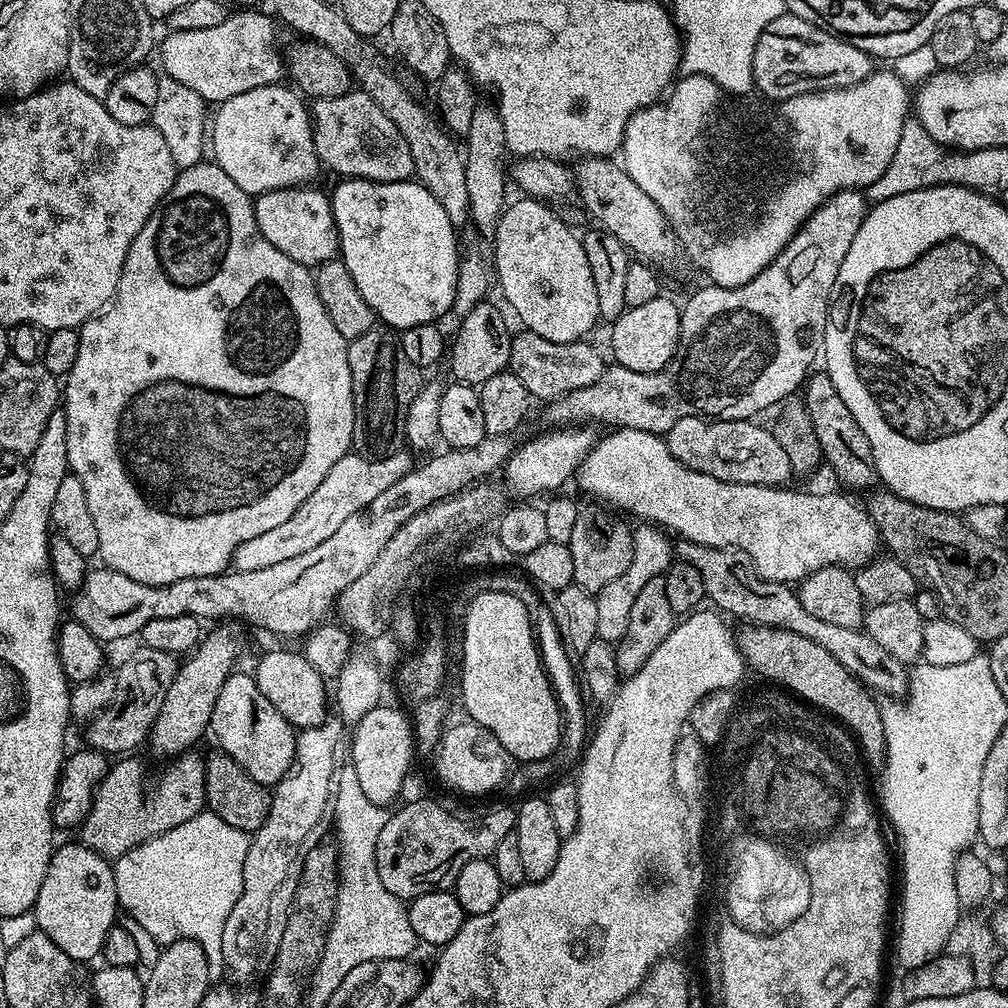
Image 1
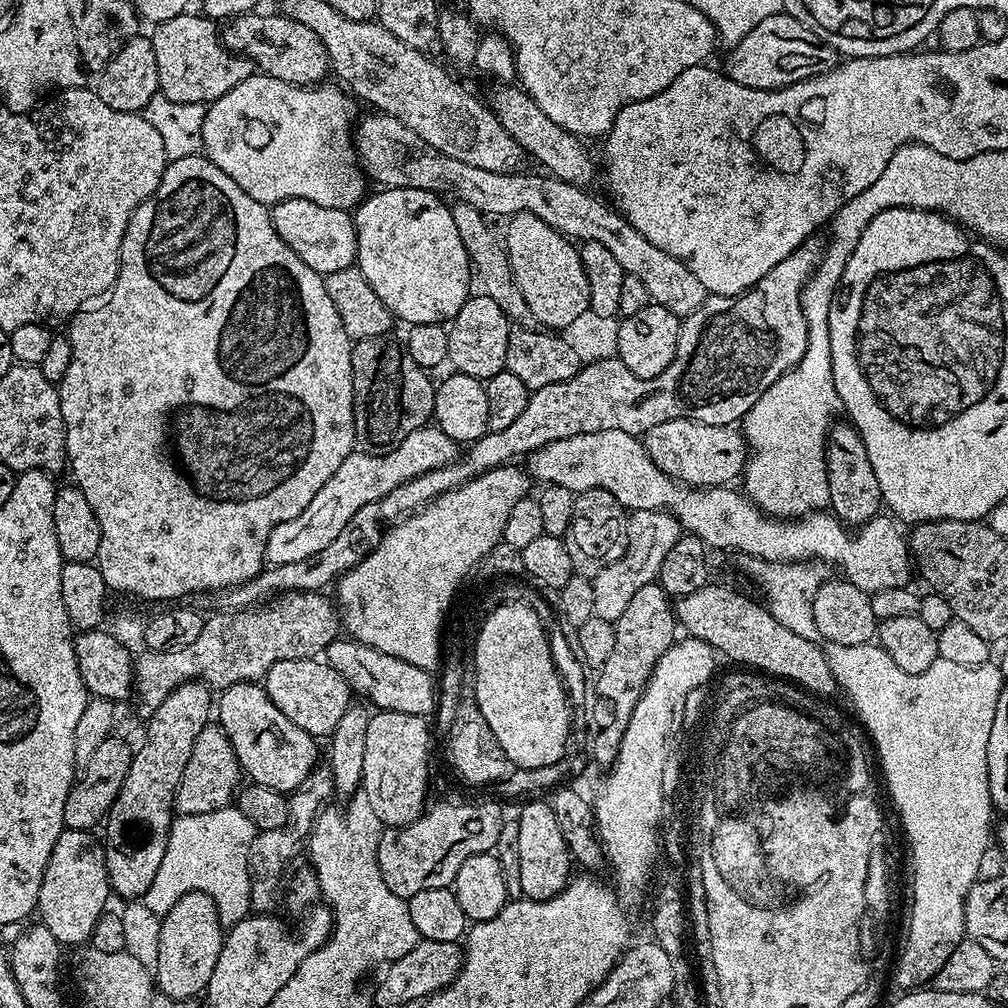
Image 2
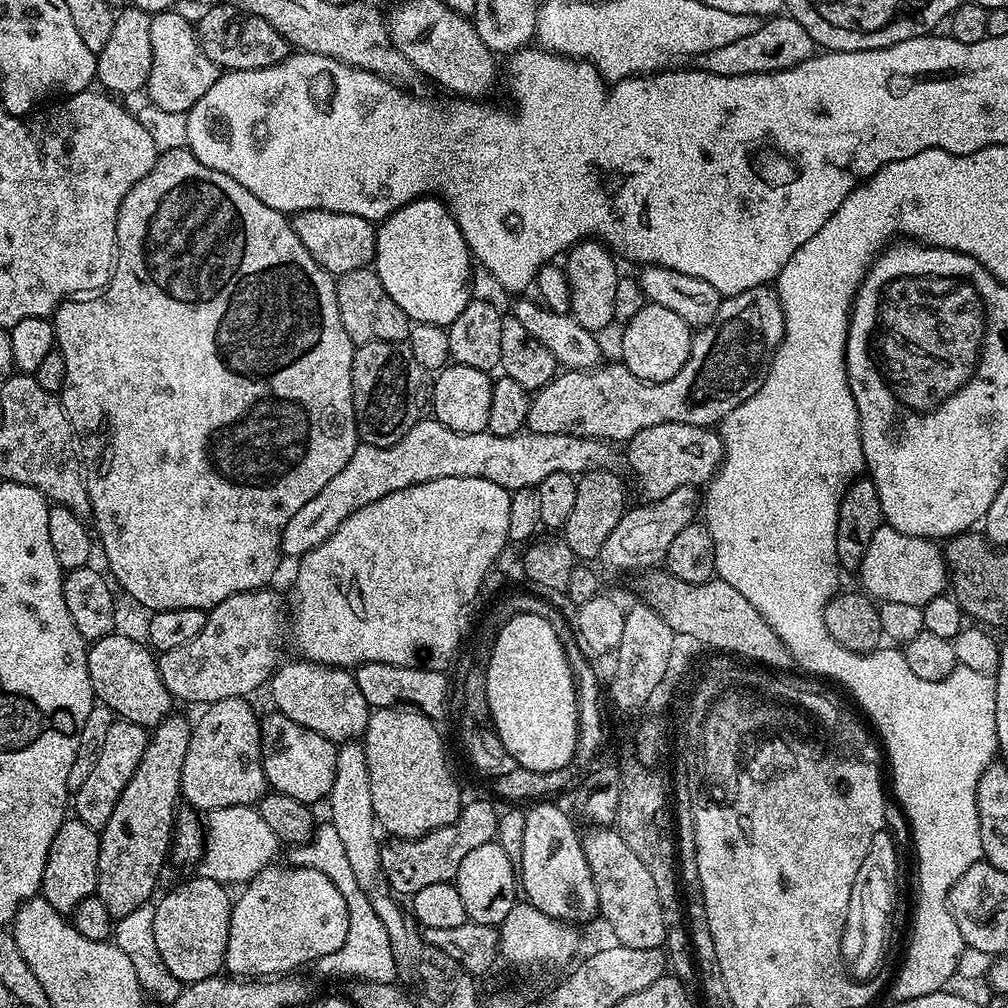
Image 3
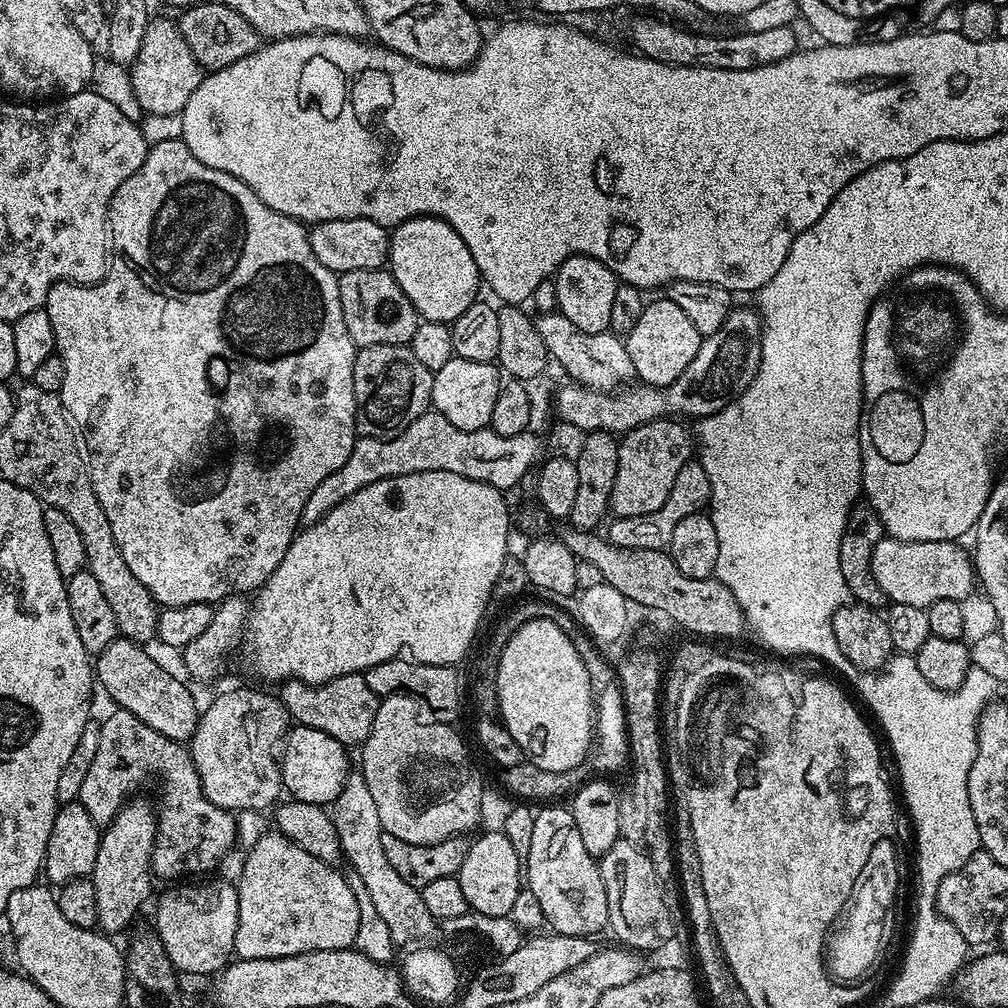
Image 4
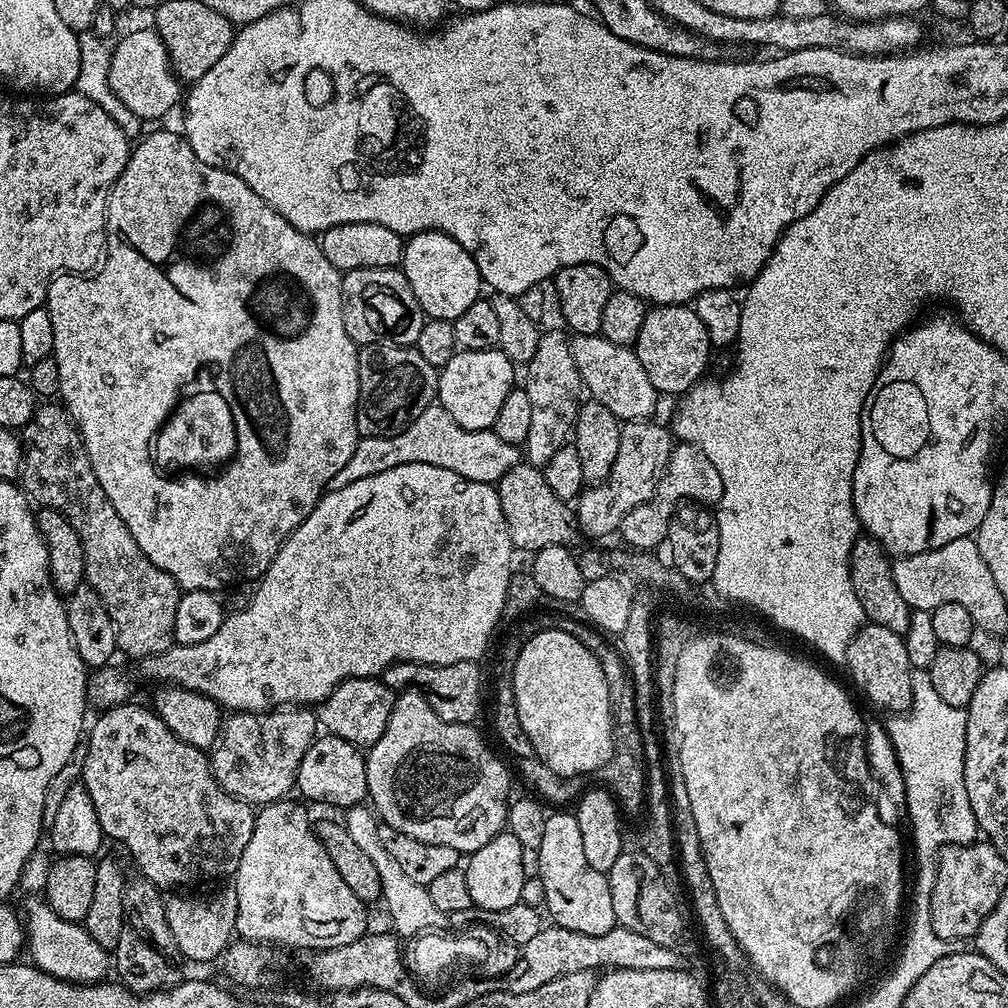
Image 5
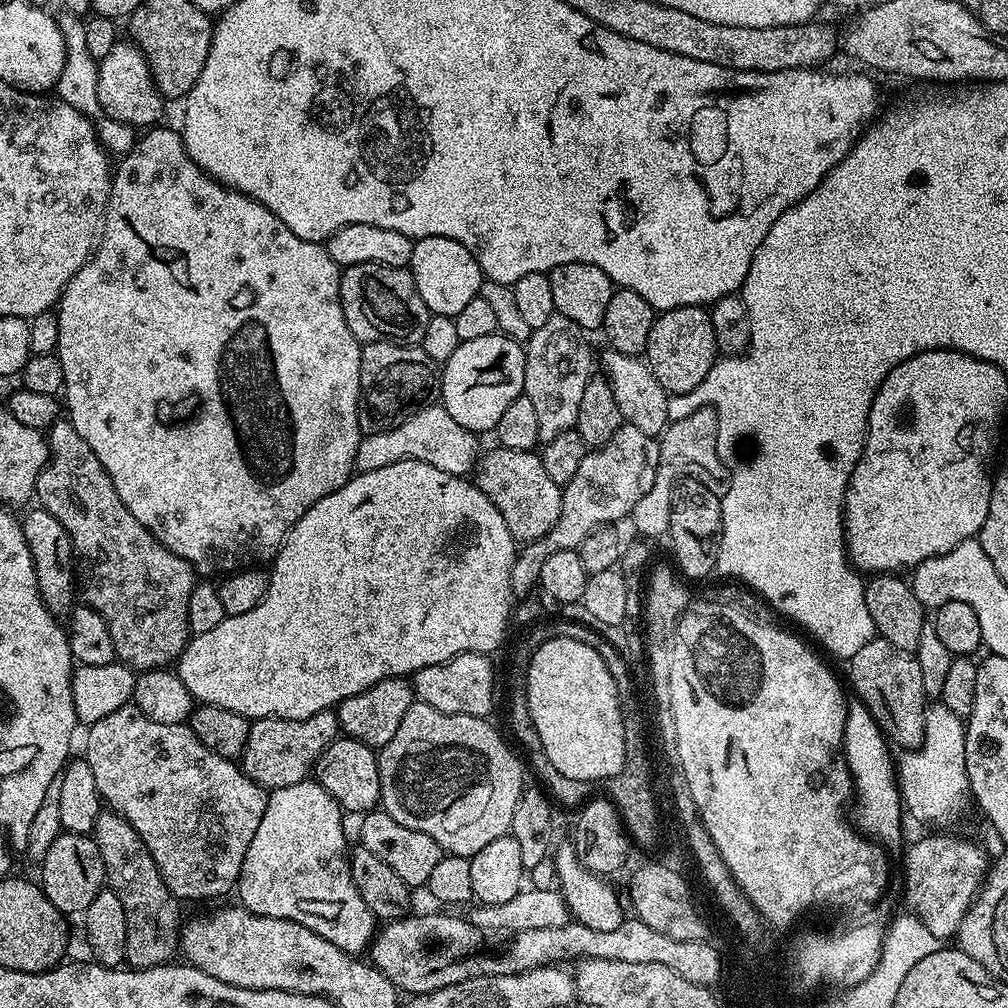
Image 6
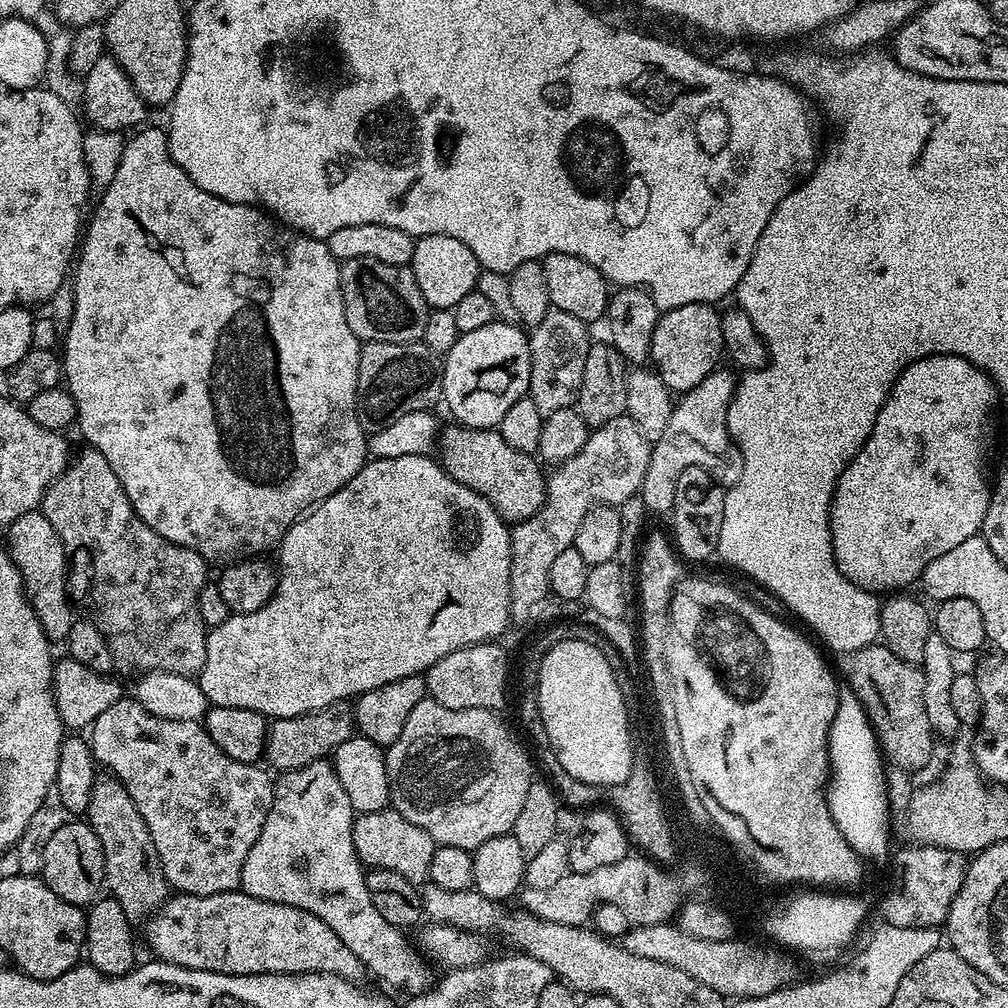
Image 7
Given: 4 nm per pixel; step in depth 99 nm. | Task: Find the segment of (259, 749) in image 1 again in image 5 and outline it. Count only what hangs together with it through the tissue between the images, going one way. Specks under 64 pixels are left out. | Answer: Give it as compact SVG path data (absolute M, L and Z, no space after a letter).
M321 735L312 741L310 750L306 750L298 766L295 791L301 792L305 801L317 800L320 804L328 803L330 807L340 810L363 805L368 800L365 753L342 738Z

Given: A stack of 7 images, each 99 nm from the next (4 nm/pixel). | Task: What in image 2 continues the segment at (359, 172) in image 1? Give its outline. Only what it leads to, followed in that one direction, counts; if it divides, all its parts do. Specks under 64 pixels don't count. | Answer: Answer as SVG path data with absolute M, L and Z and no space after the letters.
M383 114L371 115L366 117L361 124L359 121L354 128L356 155L369 181L377 180L377 185L385 188L421 188L437 194L453 192L457 201L474 206L474 210L484 213L485 217L509 218L517 212L529 212L537 215L542 222L548 223L554 231L560 232L561 235L569 237L573 241L602 242L602 246L606 246L606 250L610 250L610 254L614 254L618 266L622 266L624 273L634 274L634 278L641 280L646 286L646 290L650 290L653 304L661 304L663 308L670 310L678 317L683 318L694 314L694 310L698 310L708 299L710 293L706 290L706 286L702 286L702 282L698 282L694 270L690 270L685 264L678 262L678 258L670 258L670 254L666 254L666 250L658 250L658 246L646 242L646 238L642 238L642 234L638 234L638 230L634 230L634 226L630 226L628 219L620 215L611 203L603 204L598 197L591 196L591 191L579 188L570 182L562 182L551 174L520 176L521 174L491 172L482 170L478 166L466 166L466 162L458 162L458 158L450 158L446 154L434 150L434 146L422 142L422 138L418 138L418 134L414 134L414 130L402 126L402 122L398 122L398 118Z

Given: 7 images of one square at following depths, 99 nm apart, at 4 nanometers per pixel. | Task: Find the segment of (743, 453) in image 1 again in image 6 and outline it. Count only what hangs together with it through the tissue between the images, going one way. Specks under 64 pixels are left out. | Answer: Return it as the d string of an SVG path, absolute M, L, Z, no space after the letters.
M621 424L620 429L603 448L589 450L578 466L578 474L563 485L560 497L562 510L558 520L541 540L525 543L512 563L512 591L517 597L524 596L540 582L542 564L550 554L567 548L579 549L580 543L596 528L615 525L615 520L631 517L634 506L650 486L658 470L660 441L657 437L642 434L638 426Z

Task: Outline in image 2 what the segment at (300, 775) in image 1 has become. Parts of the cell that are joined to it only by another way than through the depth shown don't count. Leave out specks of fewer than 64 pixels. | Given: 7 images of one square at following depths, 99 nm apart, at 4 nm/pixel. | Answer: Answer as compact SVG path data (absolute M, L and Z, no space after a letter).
M318 766L306 778L306 782L302 782L302 786L288 796L288 822L286 827L279 832L262 832L257 831L254 842L248 851L248 875L252 877L252 906L251 911L256 914L268 914L273 911L272 908L276 904L276 899L282 896L282 881L285 879L286 871L284 867L295 858L301 855L302 849L305 847L308 835L312 833L312 823L320 815L322 809L329 803L328 800L333 798L333 784L331 770L328 766Z

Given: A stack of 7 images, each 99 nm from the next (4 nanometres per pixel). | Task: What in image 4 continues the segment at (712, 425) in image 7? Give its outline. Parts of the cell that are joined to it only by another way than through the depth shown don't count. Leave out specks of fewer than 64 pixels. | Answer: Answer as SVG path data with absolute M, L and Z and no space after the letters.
M689 462L678 470L678 478L674 478L674 486L654 514L645 516L621 516L613 519L607 525L606 539L619 548L637 548L638 550L654 550L655 548L667 549L670 538L674 534L674 526L682 522L682 518L690 518L690 514L704 512L709 507L712 498L710 478L706 478L706 470L699 462Z

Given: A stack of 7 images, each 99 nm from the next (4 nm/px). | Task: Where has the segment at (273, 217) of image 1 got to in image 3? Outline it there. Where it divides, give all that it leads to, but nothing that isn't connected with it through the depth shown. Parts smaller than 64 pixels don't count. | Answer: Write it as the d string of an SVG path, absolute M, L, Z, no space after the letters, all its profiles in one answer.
M306 210L305 212L295 213L291 217L292 229L302 238L302 246L310 250L310 258L318 262L327 272L332 273L333 277L346 274L350 270L367 268L376 258L376 229L377 225L366 218L358 218L358 214L338 214L337 212L323 212L322 210Z

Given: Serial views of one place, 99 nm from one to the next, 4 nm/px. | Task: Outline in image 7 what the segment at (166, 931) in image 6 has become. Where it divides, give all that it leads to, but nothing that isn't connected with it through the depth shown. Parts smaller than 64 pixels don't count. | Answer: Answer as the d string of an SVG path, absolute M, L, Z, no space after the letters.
M97 779L92 788L86 823L94 830L94 834L98 834L98 842L102 842L104 882L107 891L112 891L109 892L111 899L117 900L122 910L126 910L126 918L133 925L140 926L168 899L168 879L162 874L150 830L146 830L146 822L142 822L138 806L134 806L130 794L119 780L107 779Z

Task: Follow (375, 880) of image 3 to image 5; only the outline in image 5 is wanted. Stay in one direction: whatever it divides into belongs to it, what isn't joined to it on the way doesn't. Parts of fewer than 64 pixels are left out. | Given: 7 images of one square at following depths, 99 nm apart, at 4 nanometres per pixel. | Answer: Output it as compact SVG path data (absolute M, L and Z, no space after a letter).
M356 805L345 811L344 823L347 826L347 833L357 843L366 856L374 864L376 876L379 879L381 899L386 904L388 914L392 920L393 931L402 938L416 936L421 932L447 929L449 927L448 915L431 901L430 894L425 885L414 882L412 878L398 865L383 846L378 837L379 819L376 814L365 805Z

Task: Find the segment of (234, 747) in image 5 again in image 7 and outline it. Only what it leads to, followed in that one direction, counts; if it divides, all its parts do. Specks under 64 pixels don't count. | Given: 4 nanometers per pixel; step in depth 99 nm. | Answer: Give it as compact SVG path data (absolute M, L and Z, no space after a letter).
M351 703L331 704L322 710L307 712L294 718L276 718L271 721L264 756L281 773L293 772L315 760L331 757L342 742L346 742L357 731L354 708Z

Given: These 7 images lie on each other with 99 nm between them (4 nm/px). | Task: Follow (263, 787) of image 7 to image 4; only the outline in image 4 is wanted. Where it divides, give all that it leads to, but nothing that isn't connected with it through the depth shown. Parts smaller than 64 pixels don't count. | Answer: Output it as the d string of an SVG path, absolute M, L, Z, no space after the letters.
M116 708L112 710L105 720L99 721L100 733L98 734L98 748L95 751L94 760L90 763L90 770L86 773L86 778L82 781L80 794L78 797L78 803L80 803L86 810L86 814L90 814L92 821L98 825L102 830L107 828L111 824L112 819L120 812L120 809L128 803L130 797L136 792L144 783L147 782L151 776L157 776L160 779L160 804L158 800L158 815L156 818L156 841L154 842L154 850L152 851L152 871L157 877L165 876L168 880L174 880L173 882L179 881L179 876L192 876L188 878L196 878L200 875L199 872L208 872L228 851L232 848L232 843L237 843L238 837L236 835L236 816L233 813L227 812L225 808L219 808L214 806L214 802L210 802L210 798L206 798L206 794L202 790L200 785L200 779L196 773L196 767L192 761L192 753L181 741L171 740L166 738L162 734L158 734L158 730L150 730L150 726L146 726L146 722L142 722L138 718L134 718L134 714L130 714L124 708Z

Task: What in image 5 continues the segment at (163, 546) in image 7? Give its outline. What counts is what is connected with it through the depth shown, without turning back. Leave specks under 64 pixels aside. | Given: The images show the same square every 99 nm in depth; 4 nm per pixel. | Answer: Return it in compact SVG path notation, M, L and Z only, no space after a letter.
M56 402L41 403L30 418L30 422L25 424L22 429L22 487L25 493L27 493L37 505L58 510L68 519L70 526L74 526L74 530L78 530L78 538L82 538L82 550L84 551L84 578L86 583L94 590L94 594L98 594L98 598L102 598L102 606L106 606L106 614L110 614L110 622L114 622L117 649L119 649L121 653L125 652L128 656L136 656L135 658L163 656L164 651L166 651L167 648L173 647L174 644L172 639L172 635L174 634L174 613L178 611L178 602L180 601L182 590L176 585L176 580L170 578L170 574L158 570L158 566L154 566L154 562L150 562L150 558L146 558L146 554L142 554L138 542L134 542L130 530L126 530L126 522L122 522L122 518L118 518L114 506L110 506L110 498L106 498L102 486L98 486L98 478L90 466L90 458L84 449L84 440L80 437L80 429L72 423L71 416L68 415L67 411L65 411L59 403L56 403L57 405L52 403Z

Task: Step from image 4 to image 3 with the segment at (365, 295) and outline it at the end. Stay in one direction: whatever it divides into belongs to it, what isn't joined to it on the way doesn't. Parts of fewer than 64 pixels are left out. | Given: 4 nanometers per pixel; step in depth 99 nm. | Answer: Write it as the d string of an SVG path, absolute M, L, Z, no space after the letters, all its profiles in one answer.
M371 268L350 270L346 274L335 277L338 294L338 314L342 314L342 326L346 326L346 334L359 346L366 342L401 342L407 341L410 321L407 314L386 294L386 286Z

